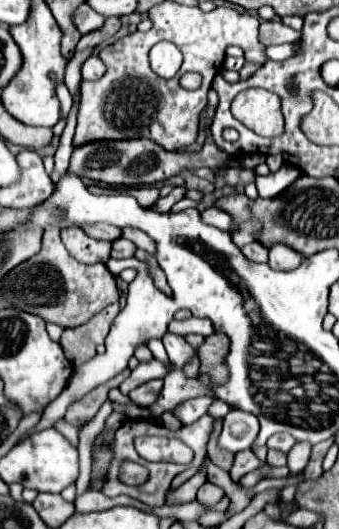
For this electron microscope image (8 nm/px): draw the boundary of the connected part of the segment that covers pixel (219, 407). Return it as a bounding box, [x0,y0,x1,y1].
[207,399,231,419]

